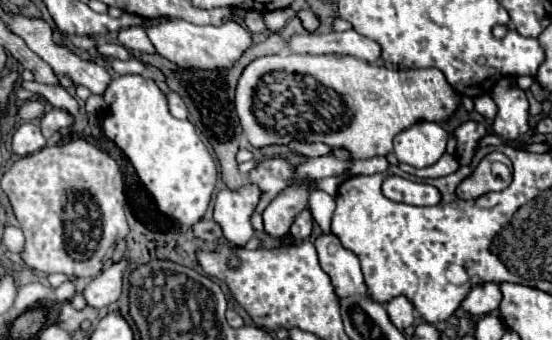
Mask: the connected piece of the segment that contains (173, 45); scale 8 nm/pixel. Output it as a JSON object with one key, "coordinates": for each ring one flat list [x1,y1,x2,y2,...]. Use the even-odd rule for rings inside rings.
{"coordinates":[[162,19,146,27,146,35,156,47,156,53,174,61,178,67,186,69,228,69,232,63,252,45,252,37,246,27,234,19,226,19,220,27,214,25,194,25,184,19]]}

